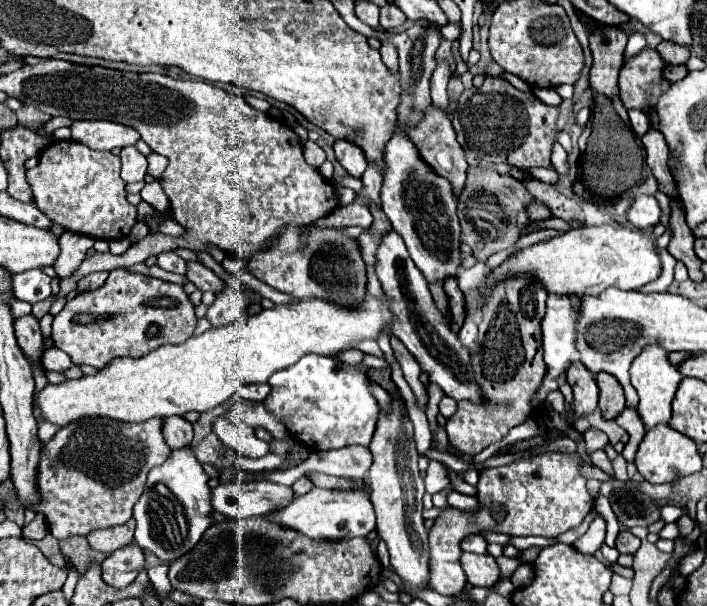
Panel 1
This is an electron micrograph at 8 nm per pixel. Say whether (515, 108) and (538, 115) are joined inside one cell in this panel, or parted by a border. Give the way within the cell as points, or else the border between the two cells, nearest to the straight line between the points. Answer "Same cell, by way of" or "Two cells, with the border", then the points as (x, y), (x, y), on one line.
Same cell, by way of (522, 106)

